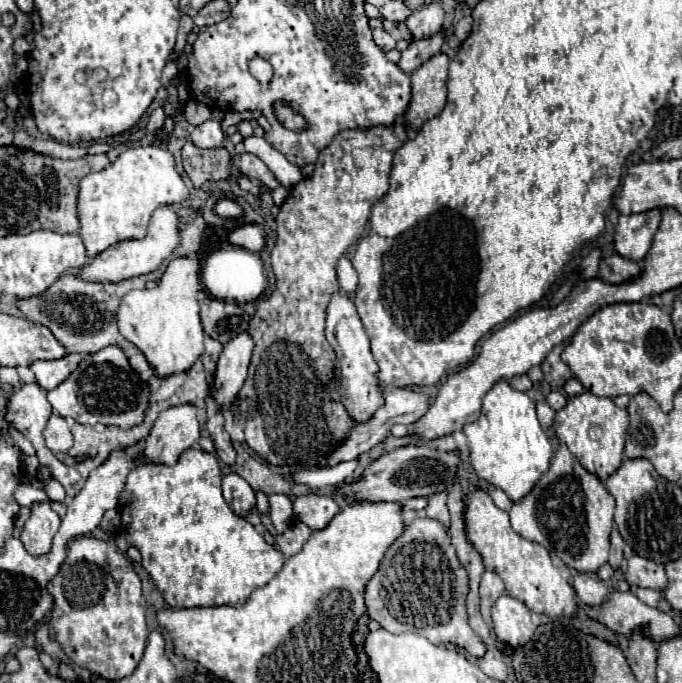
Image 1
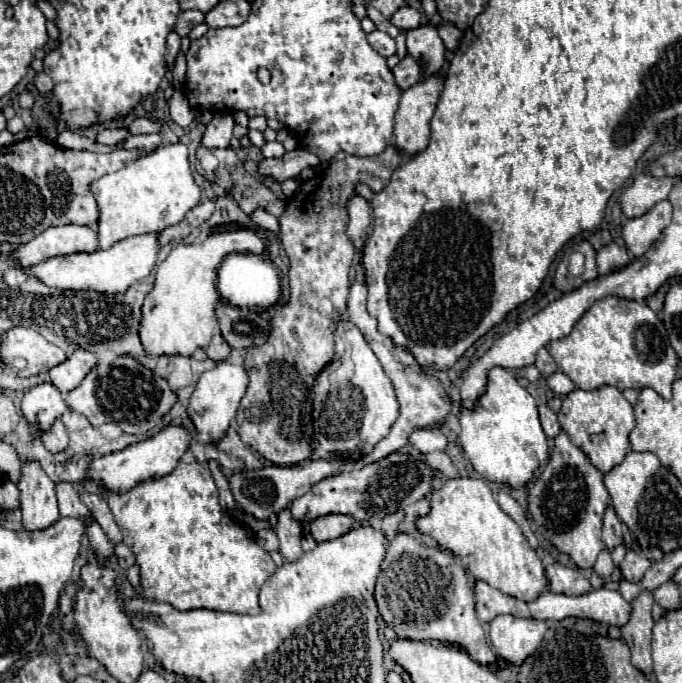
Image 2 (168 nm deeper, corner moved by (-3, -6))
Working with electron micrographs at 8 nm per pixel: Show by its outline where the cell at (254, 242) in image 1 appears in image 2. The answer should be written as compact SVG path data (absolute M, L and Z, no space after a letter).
M233 229L209 235L201 245L177 245L169 257L157 267L155 287L147 293L141 307L141 345L153 357L183 355L191 357L195 349L203 349L217 333L215 305L219 303L217 267L223 257L235 251L265 251L261 237L253 229Z

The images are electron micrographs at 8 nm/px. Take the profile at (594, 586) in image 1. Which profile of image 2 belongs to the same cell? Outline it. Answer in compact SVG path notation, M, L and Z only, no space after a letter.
M549 563L545 567L549 577L549 589L553 593L565 593L565 595L585 595L591 591L591 583L571 567L563 567L559 563Z

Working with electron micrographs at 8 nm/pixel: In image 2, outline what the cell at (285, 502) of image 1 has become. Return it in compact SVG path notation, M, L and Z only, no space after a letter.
M279 511L279 523L275 527L275 533L279 537L279 553L287 559L287 561L297 561L303 555L301 549L301 523L297 519L293 519L291 511Z

